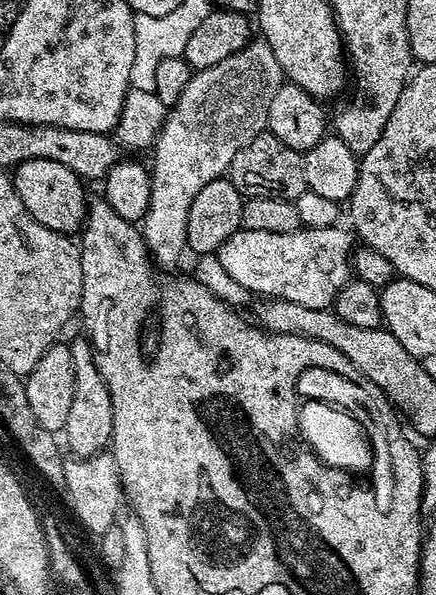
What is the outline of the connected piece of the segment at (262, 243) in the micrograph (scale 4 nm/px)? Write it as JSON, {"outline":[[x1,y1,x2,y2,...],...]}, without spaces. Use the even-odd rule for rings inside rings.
{"outline":[[301,226,290,234,270,234,241,227,220,247,218,257,226,274,248,293,298,302,298,306,310,306,310,310,331,309,354,276,354,236,345,228,314,230]]}

